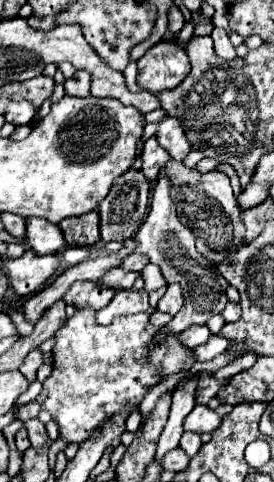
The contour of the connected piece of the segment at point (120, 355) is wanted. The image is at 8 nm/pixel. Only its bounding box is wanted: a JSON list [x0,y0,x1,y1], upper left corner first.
[17,310,195,442]

